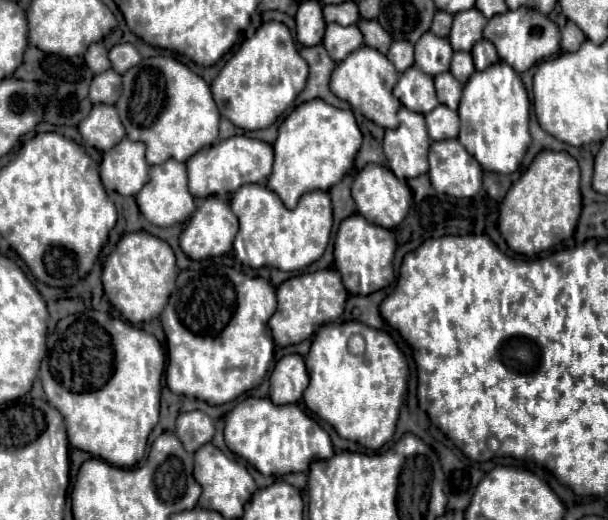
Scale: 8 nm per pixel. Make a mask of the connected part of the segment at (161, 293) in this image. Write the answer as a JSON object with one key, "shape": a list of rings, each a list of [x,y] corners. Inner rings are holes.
{"shape":[[[148,232],[124,234],[102,268],[104,294],[108,296],[112,306],[120,310],[120,314],[132,324],[140,324],[162,314],[164,306],[168,304],[168,296],[174,290],[176,276],[178,266],[172,248],[168,246],[168,242]]]}

